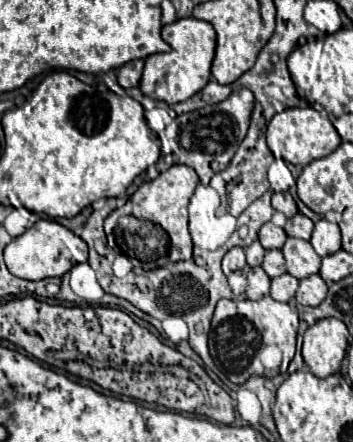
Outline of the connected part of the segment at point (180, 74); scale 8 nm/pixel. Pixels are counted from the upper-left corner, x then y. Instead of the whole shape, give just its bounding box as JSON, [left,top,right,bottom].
[140,17,216,105]

